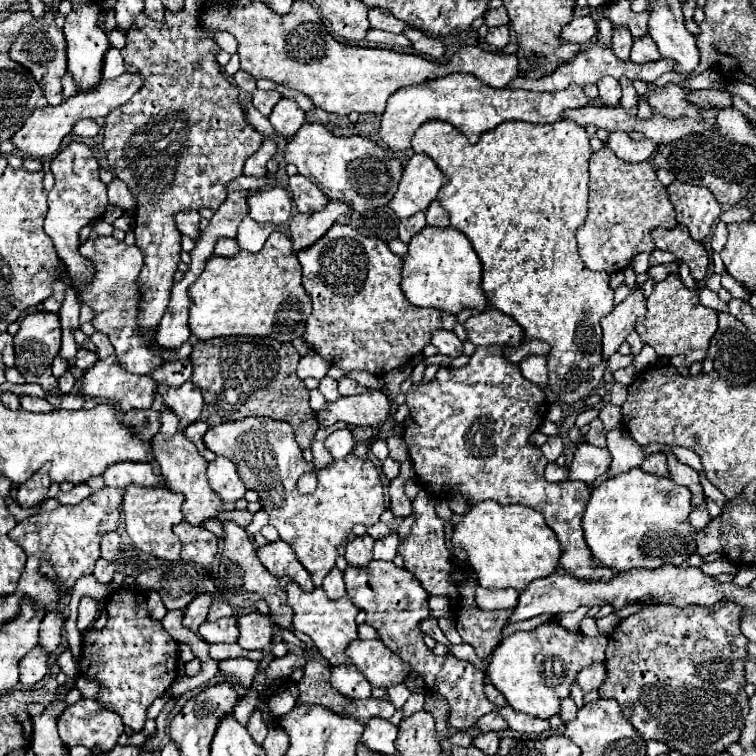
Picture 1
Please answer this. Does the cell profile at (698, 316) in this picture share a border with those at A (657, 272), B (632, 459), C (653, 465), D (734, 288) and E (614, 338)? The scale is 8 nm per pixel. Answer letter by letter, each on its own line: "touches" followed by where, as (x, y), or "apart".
A: touches (665, 278)
B: apart
C: apart
D: apart
E: touches (642, 315)

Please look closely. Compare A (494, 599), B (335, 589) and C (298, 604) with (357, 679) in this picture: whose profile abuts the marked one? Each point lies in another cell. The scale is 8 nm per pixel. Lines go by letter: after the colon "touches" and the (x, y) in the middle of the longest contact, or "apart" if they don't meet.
A: apart
B: apart
C: touches (337, 665)

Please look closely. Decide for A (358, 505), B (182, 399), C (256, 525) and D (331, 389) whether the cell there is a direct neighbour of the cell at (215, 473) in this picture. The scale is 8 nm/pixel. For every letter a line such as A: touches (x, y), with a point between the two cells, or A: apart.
A: touches (235, 469)
B: apart
C: apart
D: apart

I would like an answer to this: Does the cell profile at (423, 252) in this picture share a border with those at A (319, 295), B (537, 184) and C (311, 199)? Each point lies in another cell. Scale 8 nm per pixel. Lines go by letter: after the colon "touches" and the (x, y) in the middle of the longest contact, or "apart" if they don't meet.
A: touches (407, 298)
B: touches (477, 257)
C: apart

